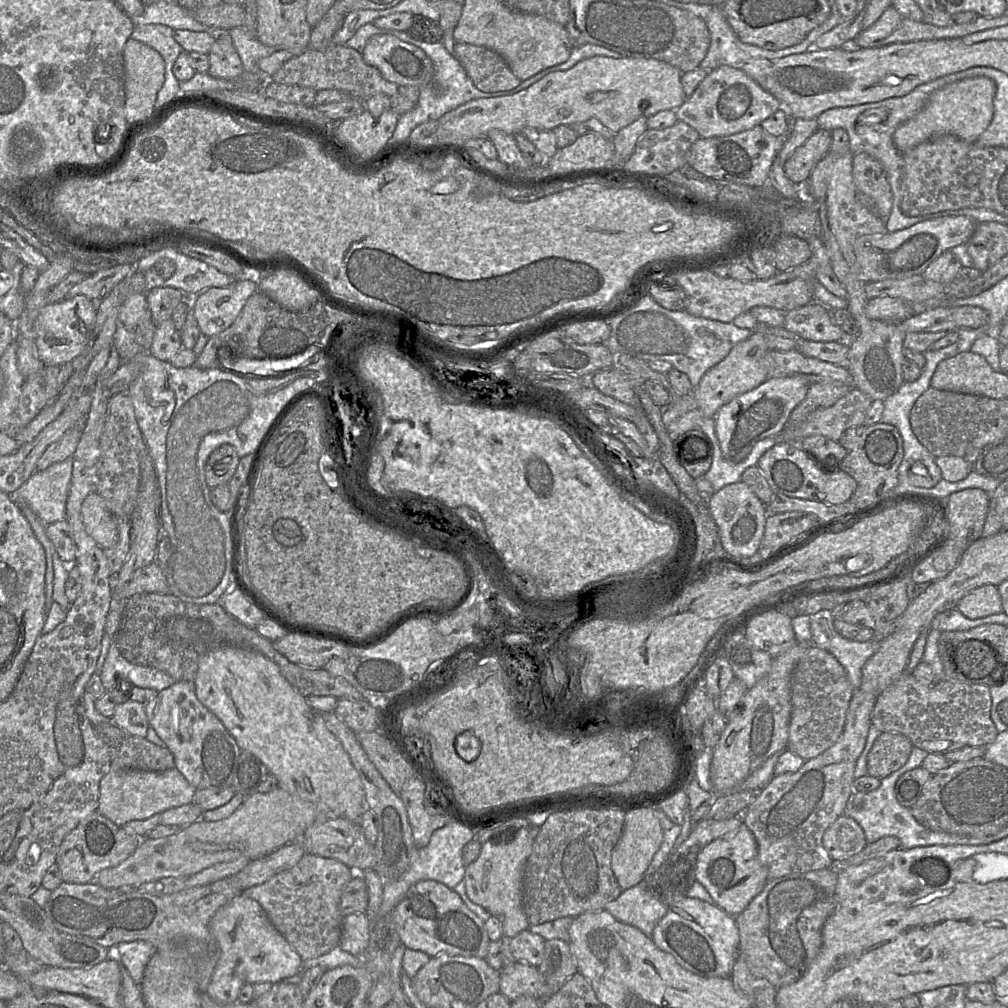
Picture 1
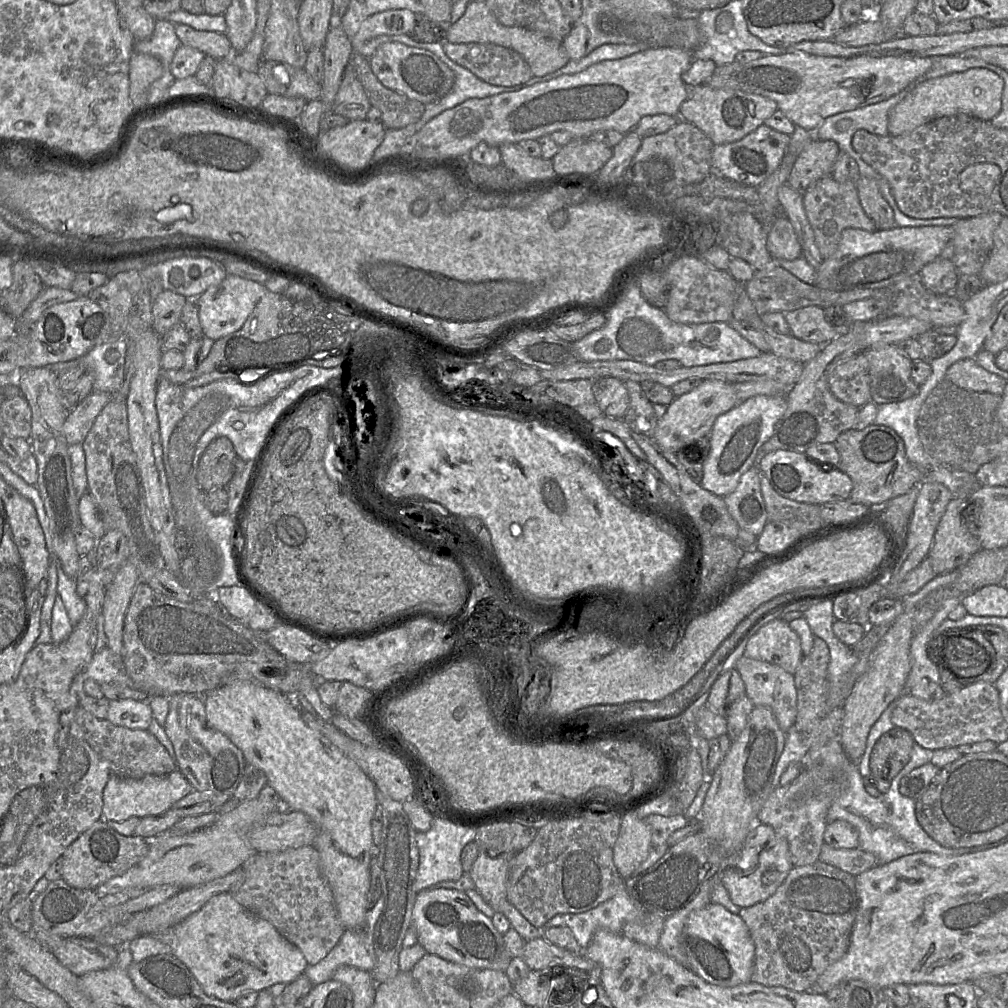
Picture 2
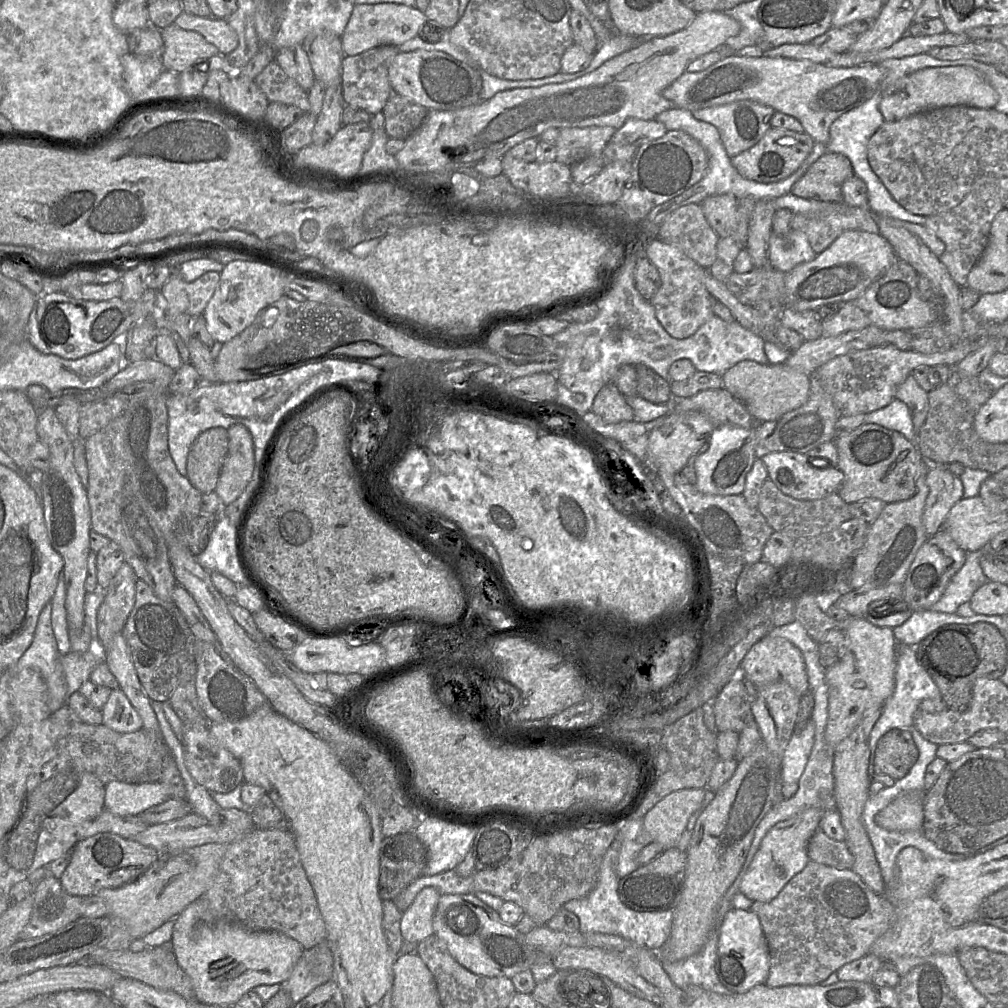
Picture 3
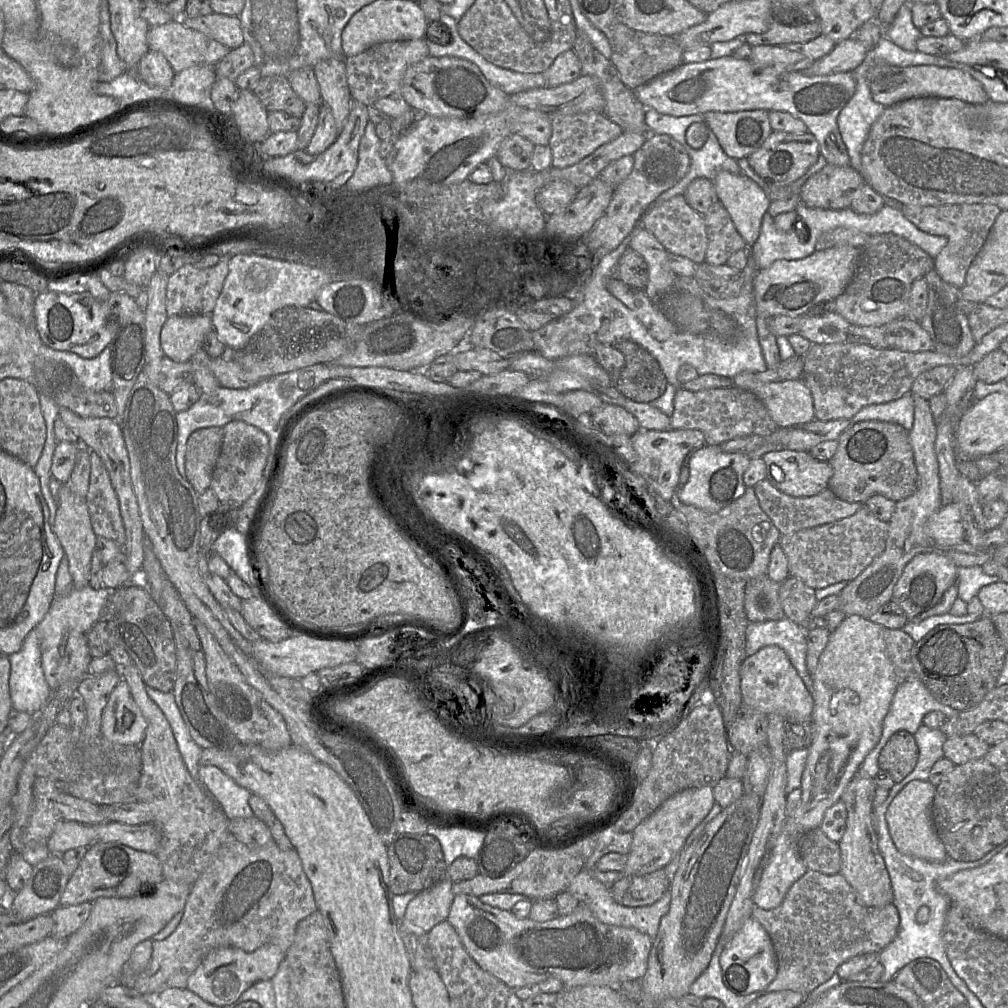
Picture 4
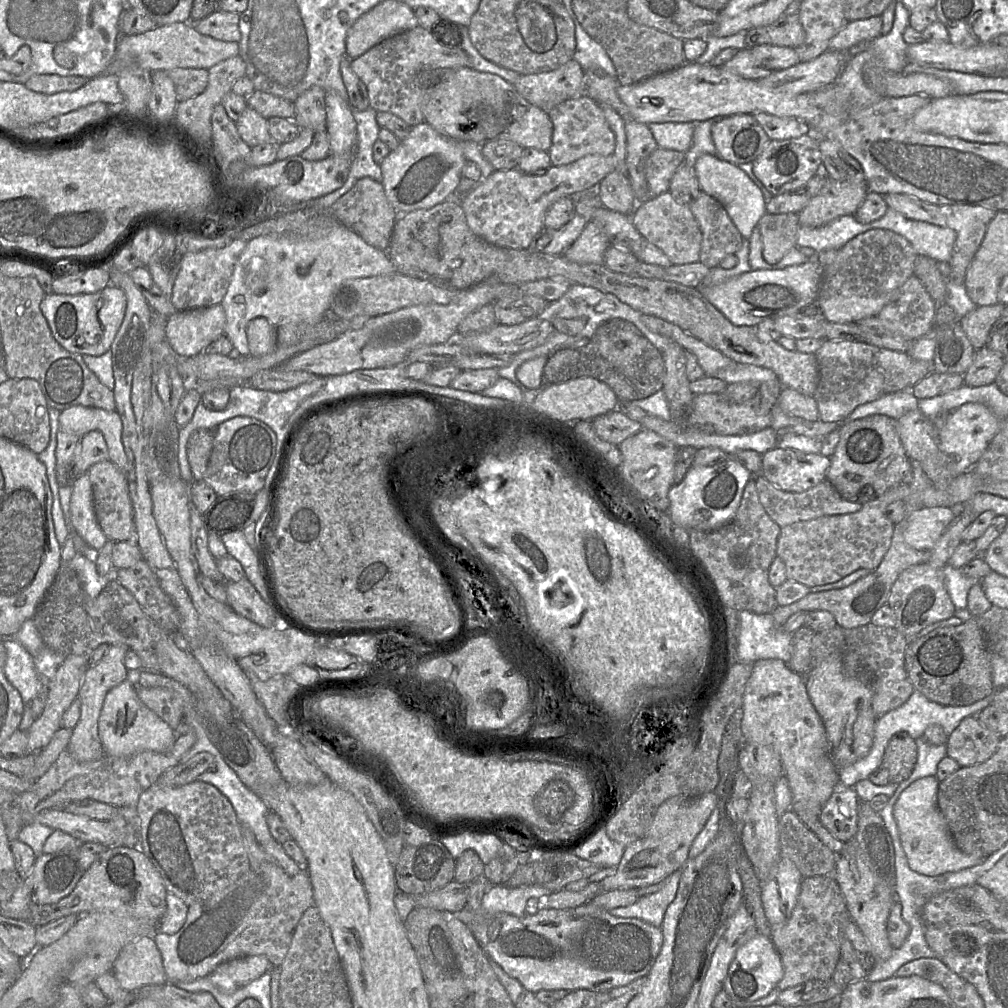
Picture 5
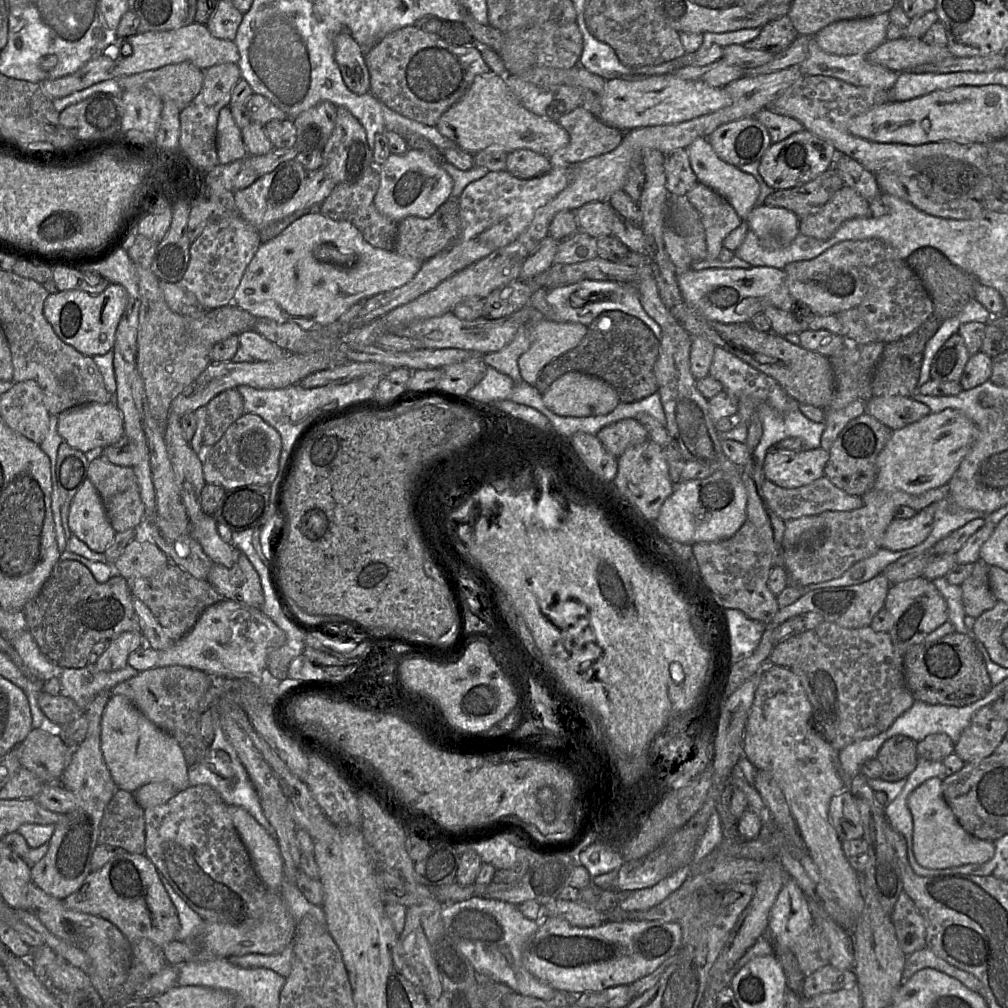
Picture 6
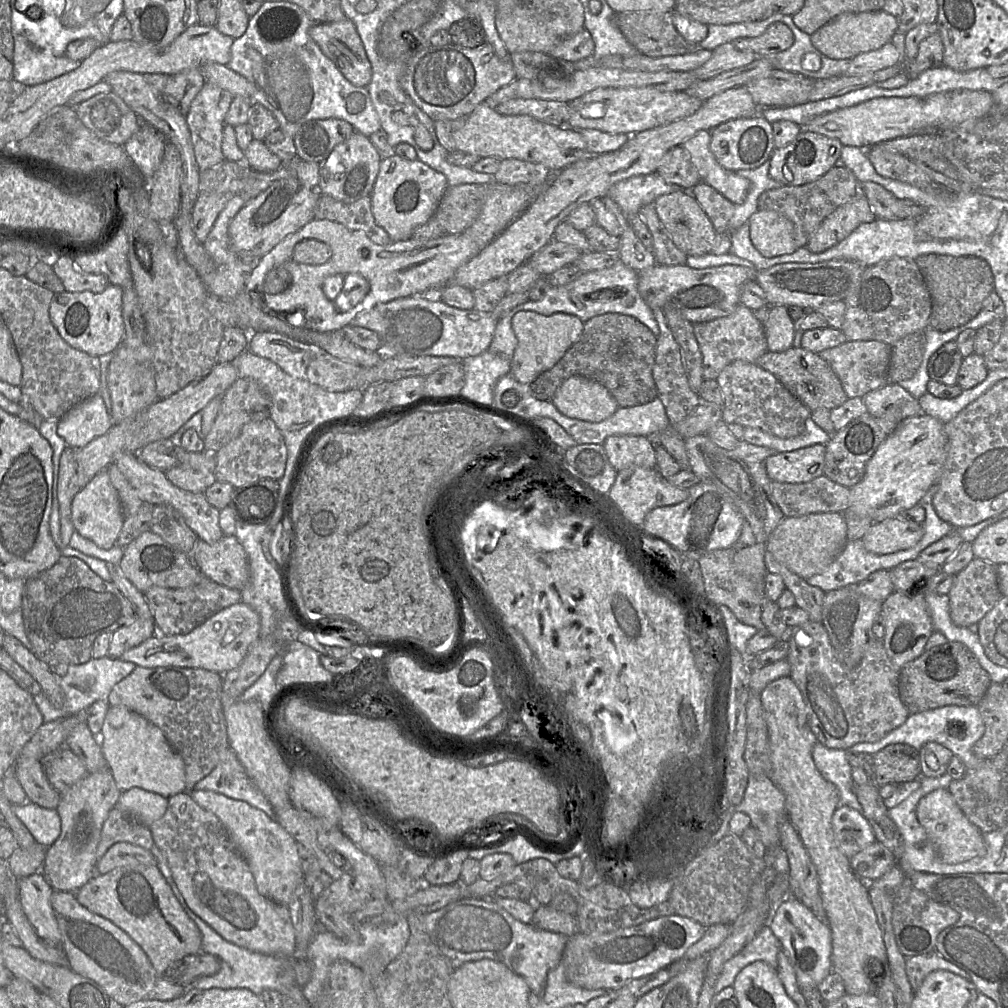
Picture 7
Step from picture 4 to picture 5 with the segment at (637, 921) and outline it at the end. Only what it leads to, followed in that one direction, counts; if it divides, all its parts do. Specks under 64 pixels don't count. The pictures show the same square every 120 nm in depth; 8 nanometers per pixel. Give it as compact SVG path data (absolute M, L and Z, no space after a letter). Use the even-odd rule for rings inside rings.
M682 869L667 877L665 885L656 893L639 898L634 904L611 909L609 914L617 918L637 918L655 927L661 927L665 912L675 899Z

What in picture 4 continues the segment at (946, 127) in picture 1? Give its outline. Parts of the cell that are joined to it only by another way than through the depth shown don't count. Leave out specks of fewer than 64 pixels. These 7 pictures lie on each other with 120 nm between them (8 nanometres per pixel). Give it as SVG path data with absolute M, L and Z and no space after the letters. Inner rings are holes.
M878 63L869 70L868 84L873 100L885 107L917 97L950 98L974 105L990 101L981 83L957 68L935 65L897 67Z

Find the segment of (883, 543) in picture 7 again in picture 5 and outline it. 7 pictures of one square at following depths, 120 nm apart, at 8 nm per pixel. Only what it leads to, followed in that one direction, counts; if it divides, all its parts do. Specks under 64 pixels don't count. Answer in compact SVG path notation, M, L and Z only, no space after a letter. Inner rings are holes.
M950 507L921 508L905 518L904 540L916 550L931 550L956 516Z

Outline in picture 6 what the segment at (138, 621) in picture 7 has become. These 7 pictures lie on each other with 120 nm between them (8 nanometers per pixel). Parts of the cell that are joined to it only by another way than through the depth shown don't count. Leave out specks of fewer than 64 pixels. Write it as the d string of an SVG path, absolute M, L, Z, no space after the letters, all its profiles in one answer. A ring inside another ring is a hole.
M141 631L124 632L110 640L108 648L99 657L95 666L99 671L111 672L128 665L128 657L145 643Z

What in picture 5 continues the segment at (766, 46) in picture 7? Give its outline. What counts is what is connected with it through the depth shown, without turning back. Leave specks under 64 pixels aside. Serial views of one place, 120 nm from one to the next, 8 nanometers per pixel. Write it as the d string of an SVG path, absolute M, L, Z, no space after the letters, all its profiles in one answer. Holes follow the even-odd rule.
M784 13L772 24L749 29L745 43L747 47L768 44L797 48L804 42L805 37L798 14Z

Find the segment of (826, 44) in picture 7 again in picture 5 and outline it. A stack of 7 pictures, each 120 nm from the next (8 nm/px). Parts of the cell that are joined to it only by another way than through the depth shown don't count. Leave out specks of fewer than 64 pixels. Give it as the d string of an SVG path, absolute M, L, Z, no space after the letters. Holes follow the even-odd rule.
M872 16L866 19L848 21L830 40L828 50L847 52L860 42L870 42L881 34L882 17Z

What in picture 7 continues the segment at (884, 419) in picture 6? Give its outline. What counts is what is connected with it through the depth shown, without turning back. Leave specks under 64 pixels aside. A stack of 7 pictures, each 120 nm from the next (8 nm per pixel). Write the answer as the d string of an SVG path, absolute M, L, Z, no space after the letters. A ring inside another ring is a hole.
M887 383L877 390L868 392L862 397L867 413L880 418L889 407L896 403L914 400L915 398L899 384Z

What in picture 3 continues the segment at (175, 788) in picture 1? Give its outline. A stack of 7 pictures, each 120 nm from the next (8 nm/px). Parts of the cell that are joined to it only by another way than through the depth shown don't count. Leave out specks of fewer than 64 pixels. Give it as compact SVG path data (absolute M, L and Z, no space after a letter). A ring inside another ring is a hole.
M111 781L105 785L104 807L119 816L138 816L171 798L169 788L160 781L140 784Z

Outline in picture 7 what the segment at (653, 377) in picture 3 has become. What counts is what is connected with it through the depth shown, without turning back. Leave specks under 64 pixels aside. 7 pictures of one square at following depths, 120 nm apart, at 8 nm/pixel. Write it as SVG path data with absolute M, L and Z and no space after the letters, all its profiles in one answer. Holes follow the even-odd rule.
M619 313L595 316L584 323L579 339L549 370L540 374L530 385L533 395L542 401L552 401L560 385L571 376L583 376L604 385L619 407L643 405L657 398L652 369L657 337L636 318Z

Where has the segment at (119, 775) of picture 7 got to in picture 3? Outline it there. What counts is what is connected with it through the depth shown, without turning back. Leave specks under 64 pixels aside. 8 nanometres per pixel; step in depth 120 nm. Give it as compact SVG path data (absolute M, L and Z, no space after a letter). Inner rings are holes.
M121 688L112 690L102 708L102 716L102 724L119 733L136 732L143 728L141 716Z

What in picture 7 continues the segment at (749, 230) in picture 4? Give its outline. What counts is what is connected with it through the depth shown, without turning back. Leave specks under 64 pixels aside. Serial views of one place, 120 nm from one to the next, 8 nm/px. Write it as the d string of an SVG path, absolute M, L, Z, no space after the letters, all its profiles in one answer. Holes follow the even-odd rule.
M701 130L683 142L682 147L696 168L701 181L712 186L736 205L742 204L750 190L748 179L723 168L710 151L711 131Z

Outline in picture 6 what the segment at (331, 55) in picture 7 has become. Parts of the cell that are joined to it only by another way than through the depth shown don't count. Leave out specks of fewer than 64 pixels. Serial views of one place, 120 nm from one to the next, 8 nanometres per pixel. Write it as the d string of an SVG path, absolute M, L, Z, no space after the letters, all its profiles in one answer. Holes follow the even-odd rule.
M343 30L334 37L334 58L341 76L350 91L362 95L369 92L369 71L365 53L349 31Z

